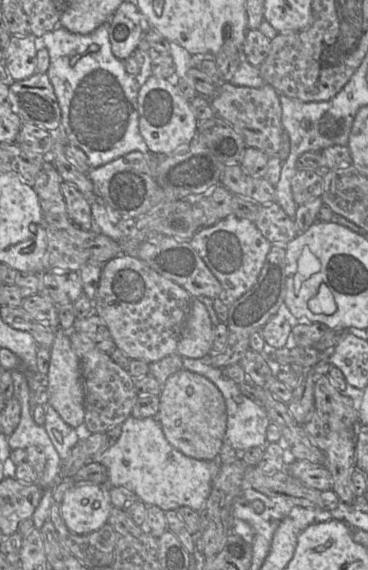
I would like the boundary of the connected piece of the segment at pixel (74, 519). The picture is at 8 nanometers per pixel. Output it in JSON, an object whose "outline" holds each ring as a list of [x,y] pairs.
{"outline":[[[80,481],[69,489],[59,504],[68,529],[84,535],[103,527],[113,508],[107,486]]]}

